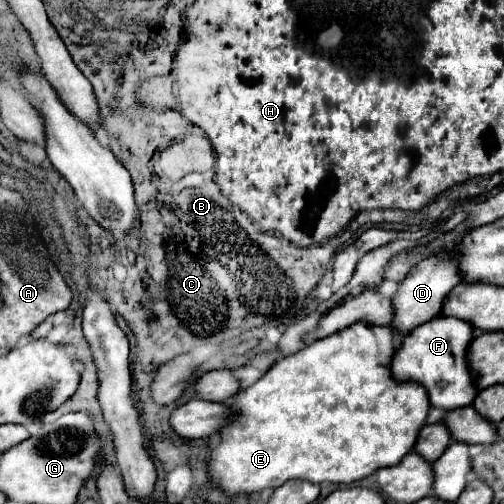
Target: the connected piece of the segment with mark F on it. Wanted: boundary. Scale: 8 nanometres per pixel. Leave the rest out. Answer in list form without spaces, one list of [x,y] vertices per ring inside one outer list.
[[[439,315],[427,321],[425,325],[419,325],[399,341],[391,361],[391,375],[399,383],[415,381],[423,385],[431,405],[437,409],[451,411],[457,407],[471,405],[477,395],[477,387],[473,383],[465,359],[471,339],[473,339],[473,327],[469,323],[459,321],[455,317]]]

